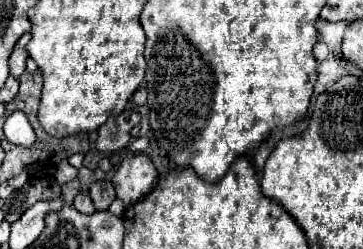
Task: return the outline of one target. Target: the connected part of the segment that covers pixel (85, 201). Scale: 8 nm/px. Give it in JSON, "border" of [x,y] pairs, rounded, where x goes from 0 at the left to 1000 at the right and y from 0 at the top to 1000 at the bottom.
{"border":[[[223,763],[223,771],[207,787],[201,827],[207,827],[218,851],[229,851],[229,859],[256,859],[256,851],[262,851],[262,827],[256,827],[251,787],[245,787],[240,763]]]}

